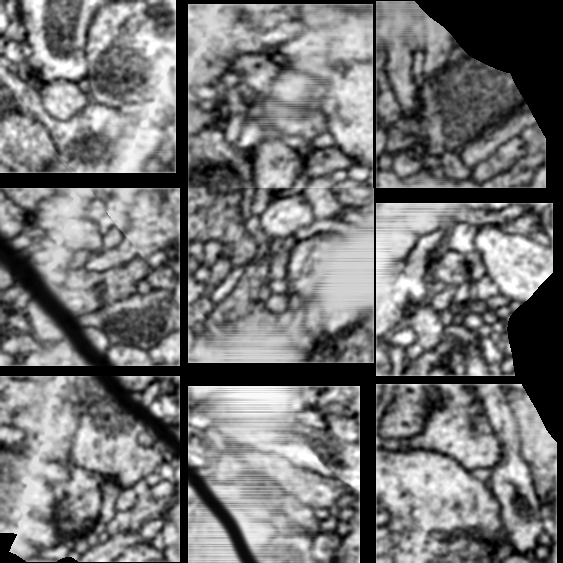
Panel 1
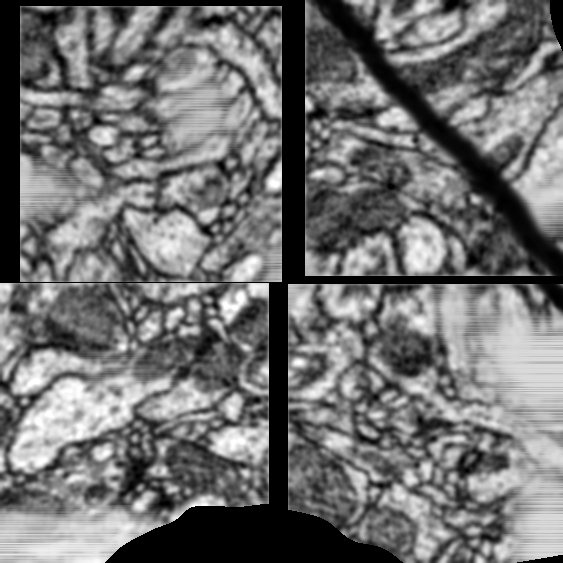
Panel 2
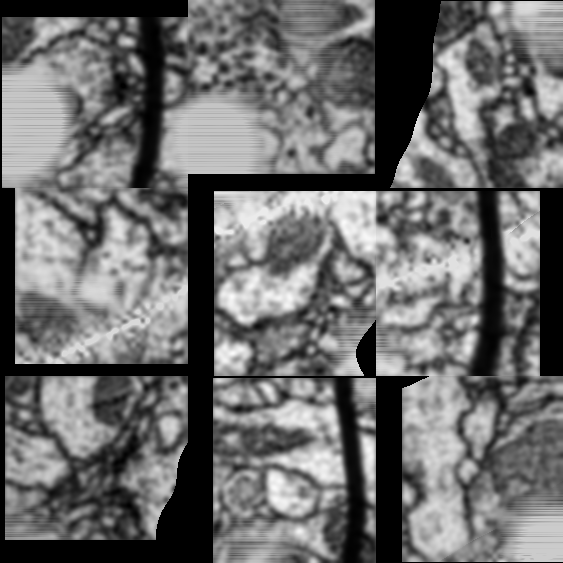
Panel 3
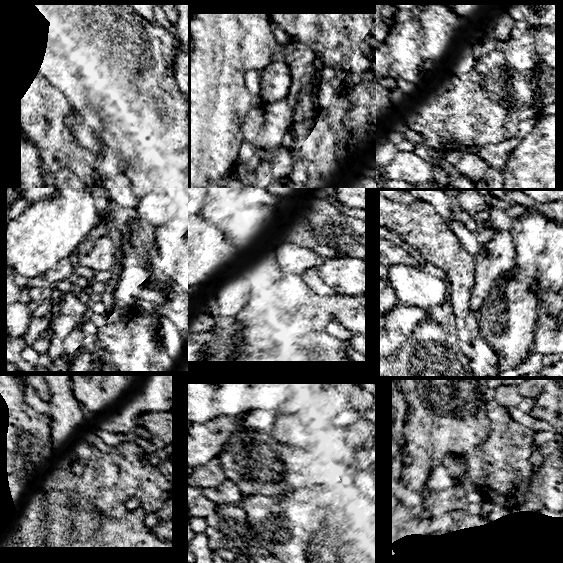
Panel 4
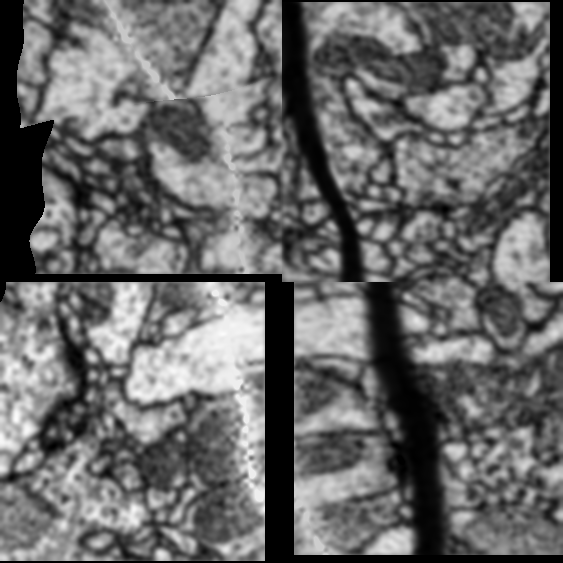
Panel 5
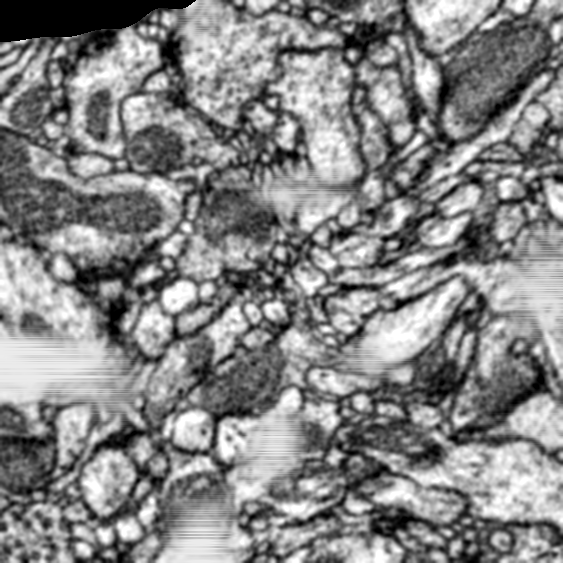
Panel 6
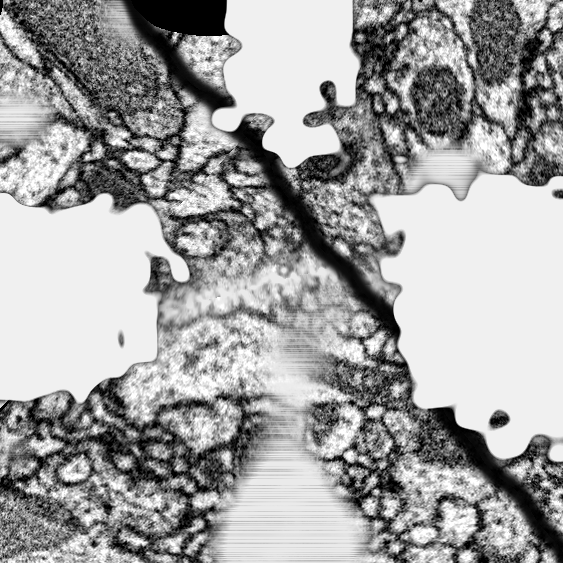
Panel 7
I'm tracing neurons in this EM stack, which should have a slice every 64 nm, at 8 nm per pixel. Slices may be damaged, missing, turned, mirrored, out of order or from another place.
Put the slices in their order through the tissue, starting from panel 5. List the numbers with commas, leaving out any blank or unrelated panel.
5, 3, 7, 4, 1, 6, 2

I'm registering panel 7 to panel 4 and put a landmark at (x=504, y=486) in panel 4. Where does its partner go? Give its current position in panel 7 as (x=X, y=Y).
(x=507, y=549)

